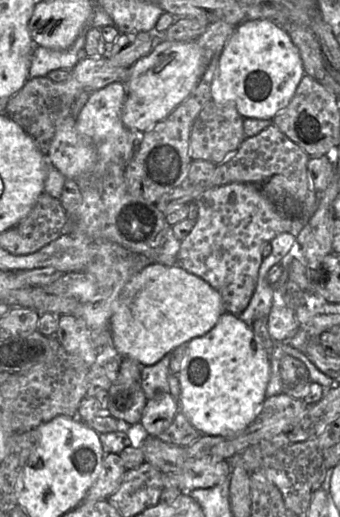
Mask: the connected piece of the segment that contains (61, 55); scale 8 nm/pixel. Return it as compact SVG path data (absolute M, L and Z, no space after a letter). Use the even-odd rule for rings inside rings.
M82 32L74 44L66 50L53 50L36 46L33 51L29 77L47 76L57 69L72 70L84 58L85 33Z

